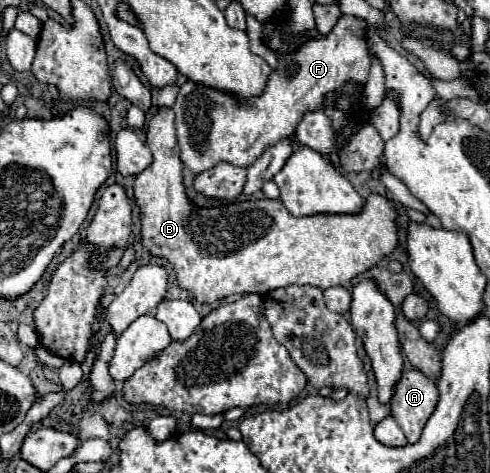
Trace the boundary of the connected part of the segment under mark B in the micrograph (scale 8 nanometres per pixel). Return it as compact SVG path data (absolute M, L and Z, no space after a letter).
M158 110L152 116L148 126L148 146L154 162L134 180L134 198L140 208L142 222L142 246L152 256L168 260L176 272L176 284L188 290L200 304L212 304L232 294L264 296L276 288L286 288L292 284L310 284L322 290L330 286L348 286L352 278L374 268L382 256L392 254L398 244L394 204L380 194L370 194L358 214L318 214L314 218L294 218L280 200L268 198L242 202L222 200L218 206L210 208L196 206L186 196L172 110Z

